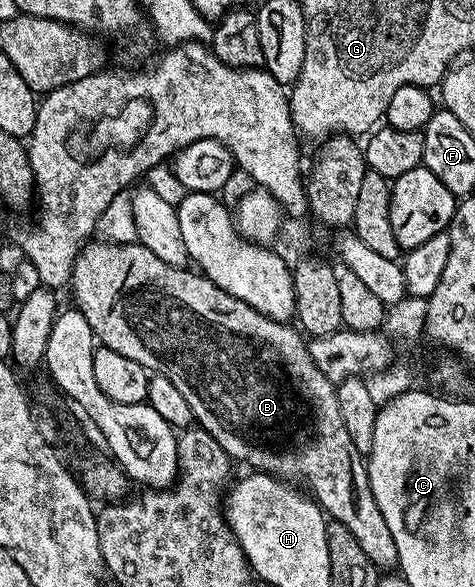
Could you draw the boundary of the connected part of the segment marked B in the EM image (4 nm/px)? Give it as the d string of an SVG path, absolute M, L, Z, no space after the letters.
M87 242L80 250L80 254L74 263L69 287L74 288L75 302L73 303L84 314L84 318L88 320L88 325L94 331L97 343L103 348L116 350L116 354L124 354L124 358L132 358L132 362L140 362L140 366L144 366L146 371L151 374L168 378L168 382L172 382L172 386L176 386L176 390L180 390L180 394L184 394L188 406L192 406L192 414L197 427L203 428L208 434L212 434L212 438L216 438L216 442L220 442L220 446L225 450L231 461L238 463L239 460L240 463L247 464L247 469L265 472L281 481L306 480L307 486L310 487L309 495L317 501L319 507L330 520L348 526L350 533L356 534L356 542L360 542L364 554L368 554L368 558L374 564L374 567L379 570L390 567L390 569L393 569L398 562L396 546L392 542L392 530L388 530L388 522L384 522L384 514L380 514L380 506L376 506L376 498L372 494L372 486L366 473L366 460L363 453L356 450L356 445L353 444L351 436L348 435L348 430L344 430L344 418L340 418L340 404L336 402L338 389L331 380L324 378L324 374L320 374L320 370L312 362L303 333L289 323L274 321L272 318L258 313L247 302L242 302L240 298L226 293L203 274L194 270L189 272L189 267L177 268L168 262L160 262L160 258L156 258L156 254L152 254L152 250L148 250L143 244L137 242L133 244L94 243Z

